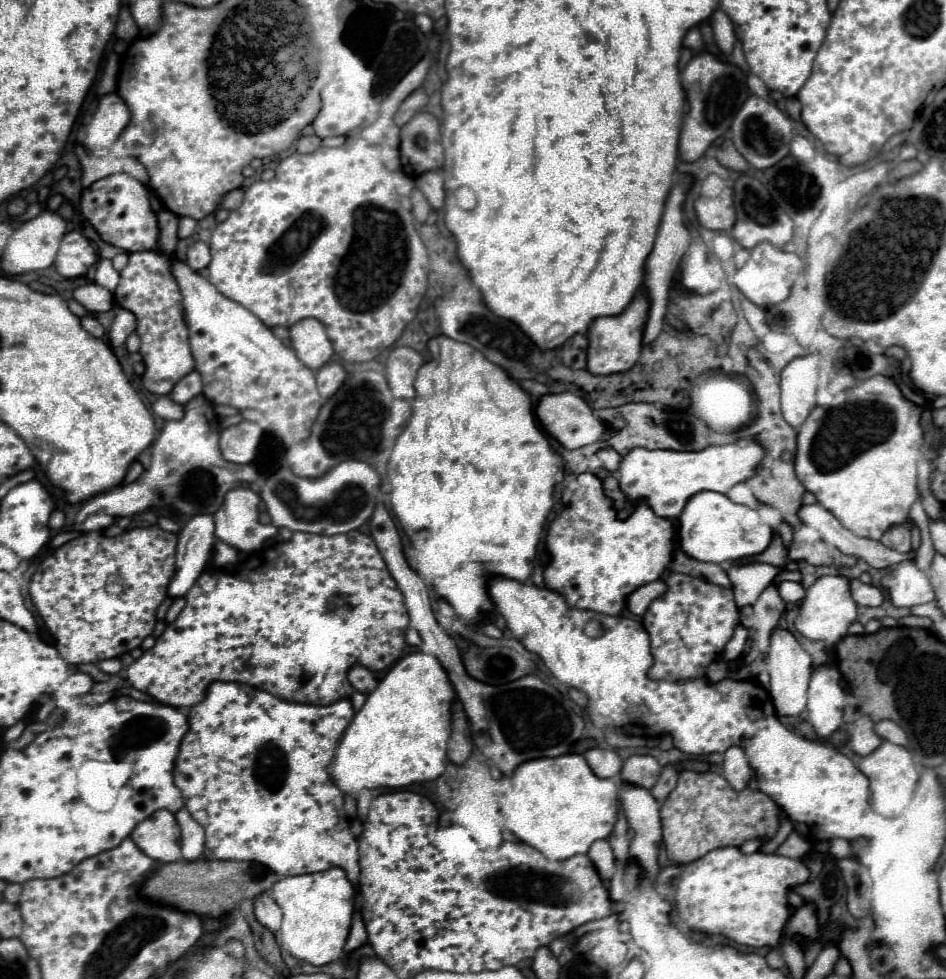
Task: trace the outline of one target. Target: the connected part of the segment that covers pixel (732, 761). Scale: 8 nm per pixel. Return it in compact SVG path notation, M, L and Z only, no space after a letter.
M733 746L725 752L725 772L723 776L739 790L737 782L741 780L749 780L749 768L747 768L747 758L745 752L739 746Z

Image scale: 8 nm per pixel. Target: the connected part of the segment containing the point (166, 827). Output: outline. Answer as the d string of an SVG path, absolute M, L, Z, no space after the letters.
M157 810L147 820L139 822L131 832L133 842L157 862L181 860L181 832L175 814L169 810Z

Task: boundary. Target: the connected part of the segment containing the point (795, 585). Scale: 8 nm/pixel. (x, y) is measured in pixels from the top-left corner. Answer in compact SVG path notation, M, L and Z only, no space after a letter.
M785 580L785 582L779 584L779 594L781 594L781 598L783 598L785 602L797 604L797 602L801 602L801 600L805 598L805 588L803 588L799 582L789 582L789 580Z

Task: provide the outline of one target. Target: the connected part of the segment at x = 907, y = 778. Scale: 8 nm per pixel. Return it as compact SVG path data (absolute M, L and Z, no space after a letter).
M885 740L873 754L867 754L861 758L859 770L871 782L871 802L873 802L873 808L881 816L893 818L893 816L901 814L901 810L911 802L913 792L915 792L915 784L919 780L919 770L915 766L913 754L905 746L891 744Z

